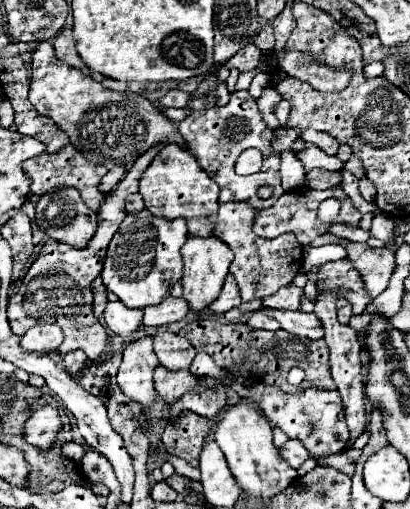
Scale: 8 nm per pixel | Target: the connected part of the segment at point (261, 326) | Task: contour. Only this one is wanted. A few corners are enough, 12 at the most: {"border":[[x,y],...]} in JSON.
{"border":[[253,312],[249,330],[279,330],[275,318]]}

